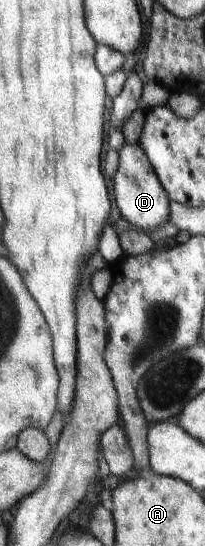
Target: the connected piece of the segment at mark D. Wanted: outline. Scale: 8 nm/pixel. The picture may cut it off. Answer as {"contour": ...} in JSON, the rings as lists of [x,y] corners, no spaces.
{"contour":[[[139,142],[125,144],[120,151],[120,158],[119,173],[115,176],[115,196],[122,215],[141,230],[163,226],[168,222],[170,203],[148,151]]]}

